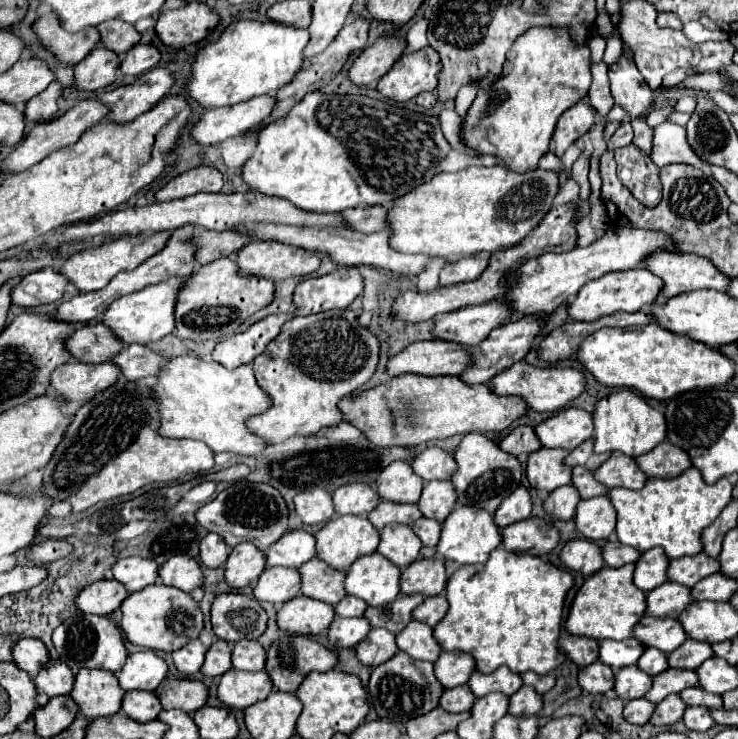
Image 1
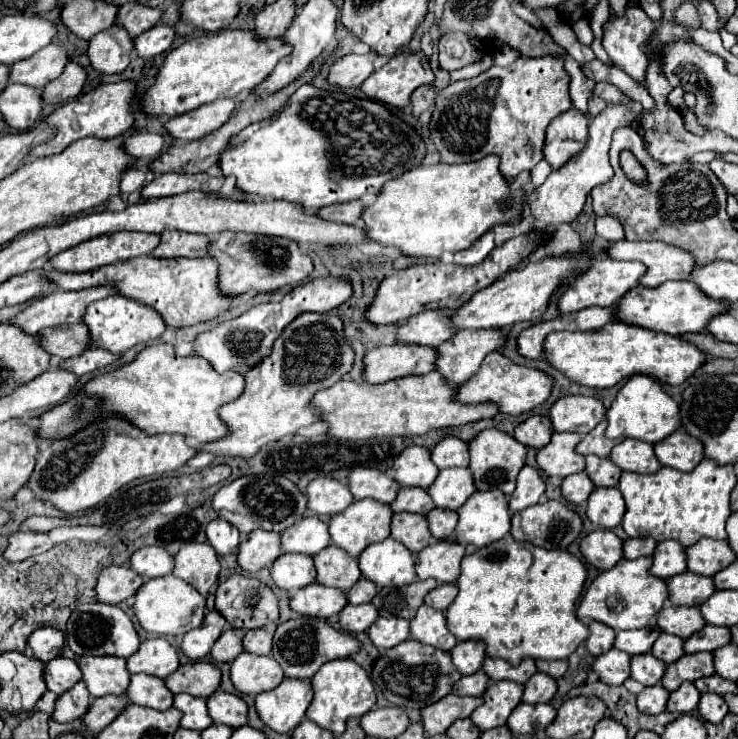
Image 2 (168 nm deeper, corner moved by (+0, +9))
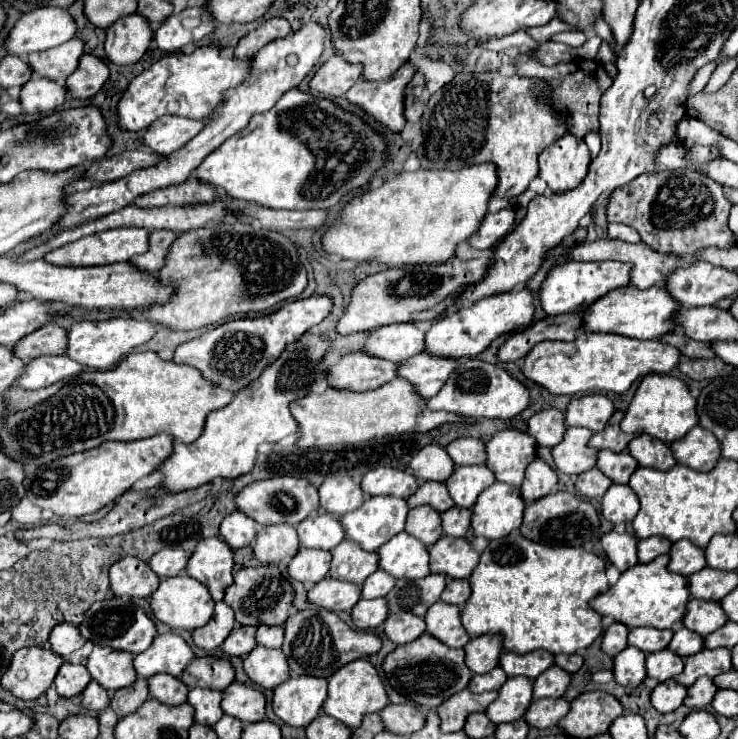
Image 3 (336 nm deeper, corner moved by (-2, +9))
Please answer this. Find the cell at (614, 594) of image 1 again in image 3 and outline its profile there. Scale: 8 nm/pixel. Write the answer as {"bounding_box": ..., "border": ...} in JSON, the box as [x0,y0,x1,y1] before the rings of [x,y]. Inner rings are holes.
{"bounding_box":[591,555,691,629],"border":[[[661,555],[651,563],[637,563],[635,567],[627,569],[607,593],[595,597],[591,601],[591,607],[601,615],[615,617],[615,621],[627,627],[649,625],[657,629],[671,629],[675,623],[683,619],[691,595],[687,589],[687,577],[671,573],[667,565],[669,565],[669,555]]]}

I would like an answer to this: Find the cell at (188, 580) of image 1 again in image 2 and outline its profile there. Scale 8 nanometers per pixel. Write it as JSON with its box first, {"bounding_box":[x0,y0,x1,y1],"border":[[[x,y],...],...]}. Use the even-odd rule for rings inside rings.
{"bounding_box":[173,543,219,593],"border":[[[185,543],[175,555],[173,575],[193,585],[199,593],[209,593],[219,573],[215,549],[209,543]]]}

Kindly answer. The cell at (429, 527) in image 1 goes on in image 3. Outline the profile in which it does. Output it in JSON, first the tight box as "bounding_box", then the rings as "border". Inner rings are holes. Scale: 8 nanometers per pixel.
{"bounding_box":[443,507,471,537],"border":[[[453,507],[443,513],[443,533],[453,537],[467,537],[471,529],[471,509]]]}

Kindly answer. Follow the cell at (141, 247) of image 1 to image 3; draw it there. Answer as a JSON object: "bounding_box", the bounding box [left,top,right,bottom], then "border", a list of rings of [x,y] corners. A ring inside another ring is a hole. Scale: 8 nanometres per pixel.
{"bounding_box":[43,227,149,265],"border":[[[123,227],[123,229],[107,229],[99,235],[87,235],[79,241],[67,243],[63,247],[57,247],[49,251],[43,259],[51,265],[109,265],[109,263],[121,263],[129,261],[133,255],[145,253],[149,247],[149,233],[147,229],[139,227]]]}

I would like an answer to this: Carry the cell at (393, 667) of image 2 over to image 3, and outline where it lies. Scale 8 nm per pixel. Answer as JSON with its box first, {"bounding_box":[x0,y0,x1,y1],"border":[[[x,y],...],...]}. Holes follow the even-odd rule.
{"bounding_box":[383,633,473,707],"border":[[[423,633],[419,639],[397,647],[393,653],[387,655],[383,663],[385,675],[389,683],[409,699],[409,703],[417,707],[439,707],[445,699],[451,695],[463,691],[473,673],[465,665],[465,651],[463,649],[453,649],[439,639],[435,639],[431,633]],[[455,673],[455,675],[453,675]]]}

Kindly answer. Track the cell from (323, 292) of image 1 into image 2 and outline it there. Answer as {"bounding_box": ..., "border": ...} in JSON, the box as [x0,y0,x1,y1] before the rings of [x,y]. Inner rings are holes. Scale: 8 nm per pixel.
{"bounding_box":[197,277,353,373],"border":[[[317,277],[313,281],[307,281],[299,287],[295,287],[291,293],[287,293],[281,303],[267,303],[267,305],[255,305],[241,317],[233,321],[225,321],[217,325],[211,331],[205,331],[197,337],[197,353],[205,357],[215,371],[237,371],[245,373],[247,369],[261,363],[273,347],[273,341],[281,335],[281,331],[303,311],[317,311],[325,313],[329,309],[339,307],[353,295],[353,285],[347,277]]]}

